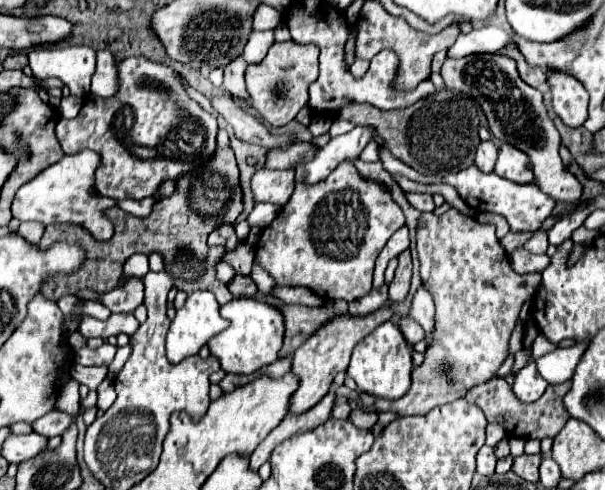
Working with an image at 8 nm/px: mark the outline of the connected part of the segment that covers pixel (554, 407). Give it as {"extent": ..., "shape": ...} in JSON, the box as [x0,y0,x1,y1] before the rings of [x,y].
{"extent":[465,378,571,440],"shape":[[[491,378],[485,384],[479,384],[475,388],[471,388],[465,394],[465,400],[469,404],[475,404],[483,410],[485,418],[489,422],[499,422],[509,436],[517,436],[517,438],[535,438],[535,440],[543,440],[543,438],[553,438],[569,420],[567,408],[563,406],[563,396],[567,394],[567,390],[571,388],[571,382],[563,382],[563,384],[555,384],[549,386],[545,390],[545,394],[533,402],[533,404],[523,404],[515,398],[511,386],[507,384],[505,378]]]}

